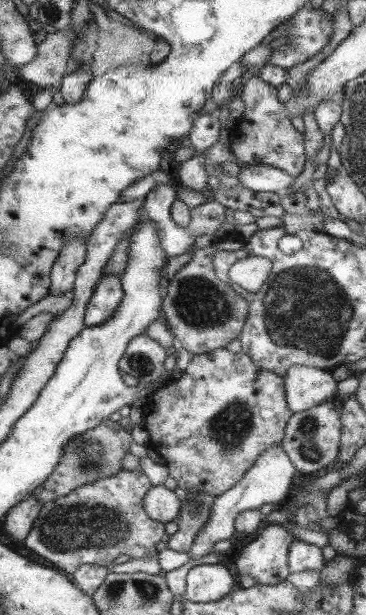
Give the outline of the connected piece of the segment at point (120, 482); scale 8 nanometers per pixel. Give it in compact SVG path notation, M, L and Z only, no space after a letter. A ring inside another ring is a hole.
M120 468L111 476L98 478L95 483L82 485L70 495L58 497L42 506L40 516L24 540L24 545L35 556L50 561L60 573L68 576L87 564L106 567L120 555L127 555L130 560L156 558L159 555L156 545L164 539L166 533L165 524L150 519L144 511L144 497L152 487L150 478L140 469L131 471L125 468Z

